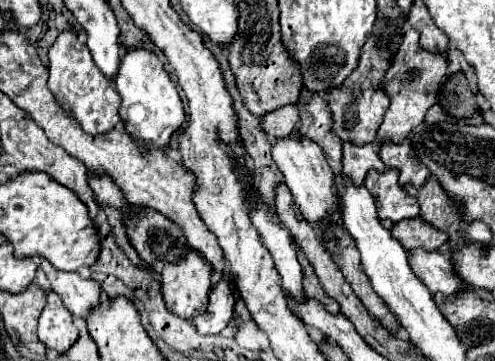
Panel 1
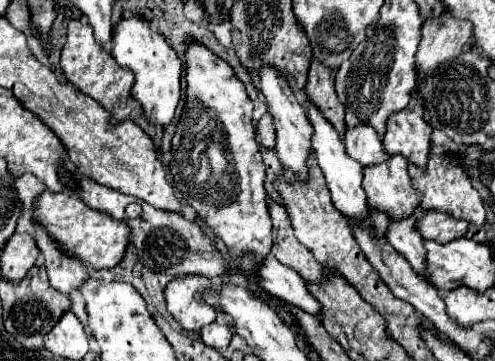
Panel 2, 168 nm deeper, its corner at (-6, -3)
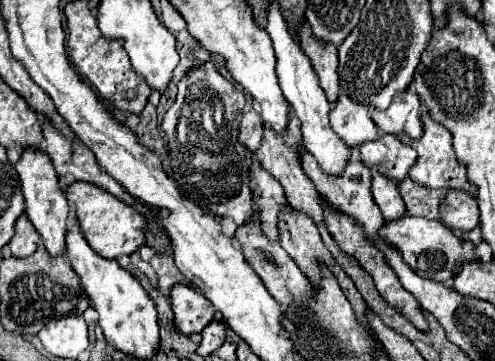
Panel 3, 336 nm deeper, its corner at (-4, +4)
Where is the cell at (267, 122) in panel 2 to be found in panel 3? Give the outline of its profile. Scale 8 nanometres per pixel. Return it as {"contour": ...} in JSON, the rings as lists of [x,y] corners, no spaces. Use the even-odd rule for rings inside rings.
{"contour":[[[250,110],[250,112],[244,112],[242,114],[240,126],[238,126],[238,140],[250,152],[256,152],[256,148],[260,146],[262,126],[264,126],[264,122],[260,120],[260,114],[258,112]]]}

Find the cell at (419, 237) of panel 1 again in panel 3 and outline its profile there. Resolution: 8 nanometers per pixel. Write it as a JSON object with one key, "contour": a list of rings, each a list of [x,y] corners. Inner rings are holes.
{"contour":[[[450,190],[442,208],[440,216],[444,224],[452,230],[472,230],[478,226],[478,202],[472,194],[462,190]]]}

